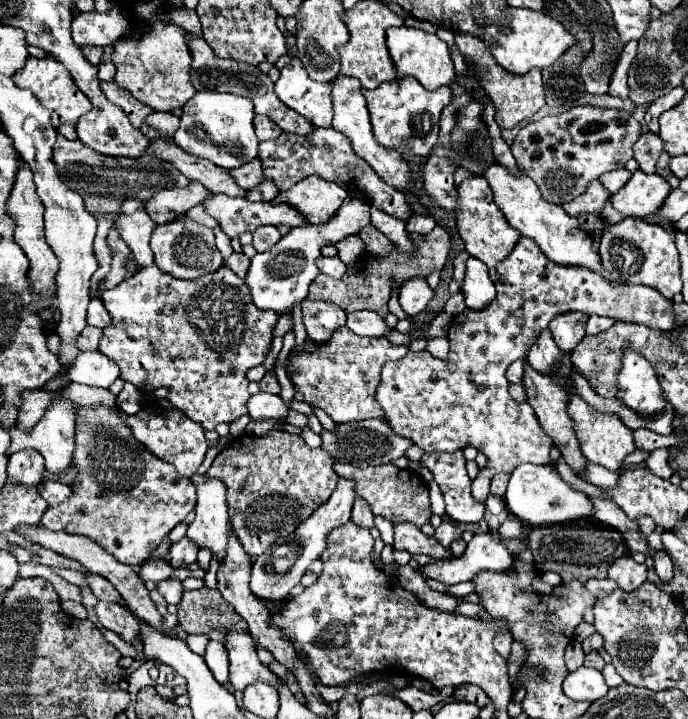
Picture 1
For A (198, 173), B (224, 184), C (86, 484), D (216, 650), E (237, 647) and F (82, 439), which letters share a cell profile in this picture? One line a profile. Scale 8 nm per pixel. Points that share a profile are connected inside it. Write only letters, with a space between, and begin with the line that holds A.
A B
C F
D
E

